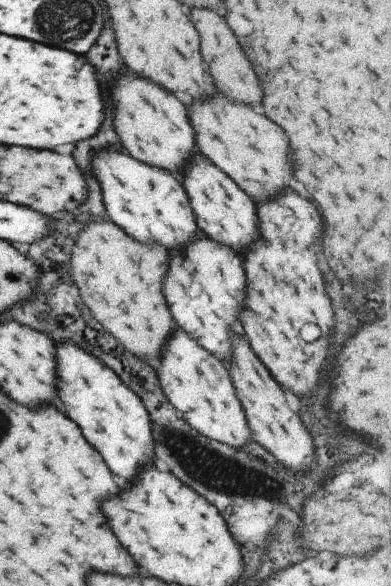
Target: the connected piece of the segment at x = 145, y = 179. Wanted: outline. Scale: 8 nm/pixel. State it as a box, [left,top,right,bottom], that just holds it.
[93,148,200,252]

